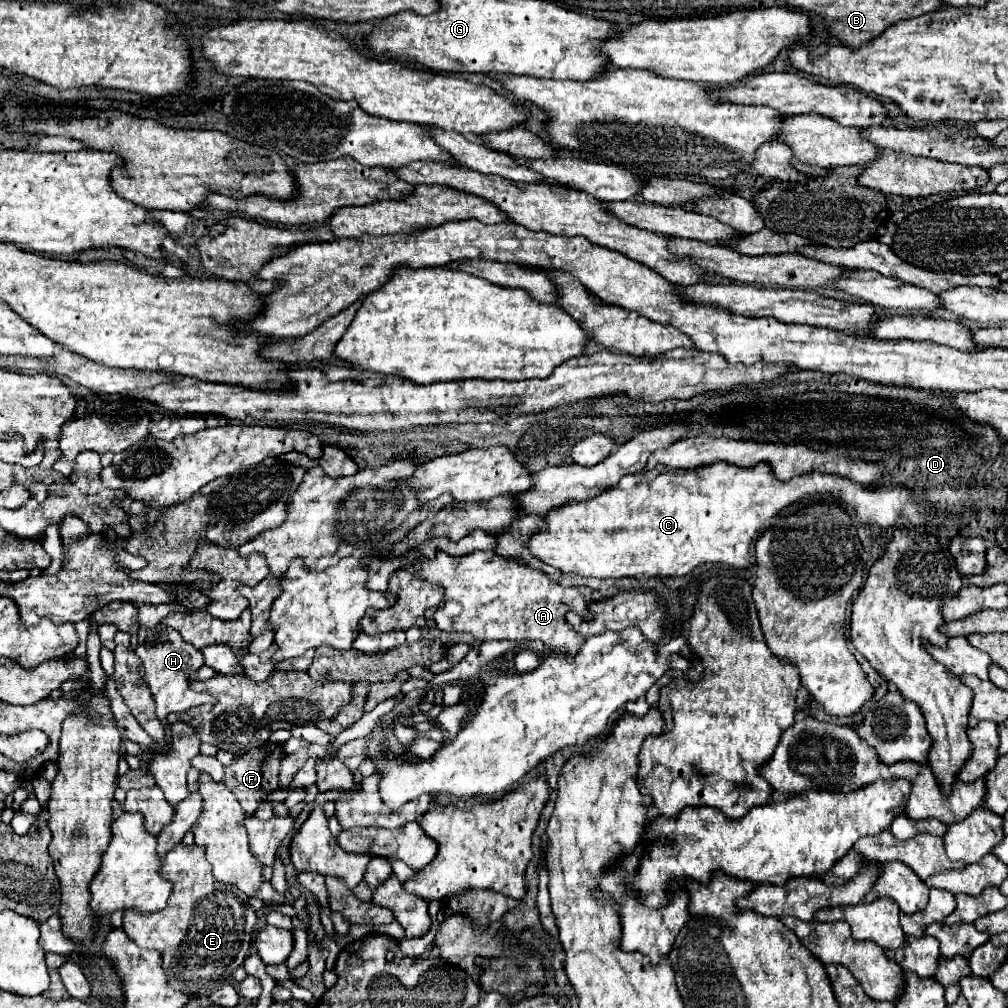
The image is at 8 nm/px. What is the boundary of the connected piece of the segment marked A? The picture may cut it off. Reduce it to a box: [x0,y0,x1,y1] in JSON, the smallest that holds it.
[404,550,588,658]

